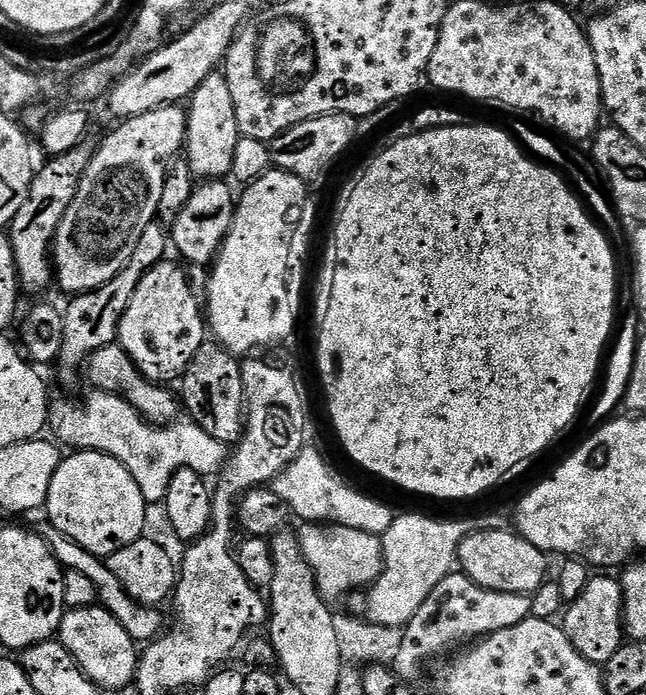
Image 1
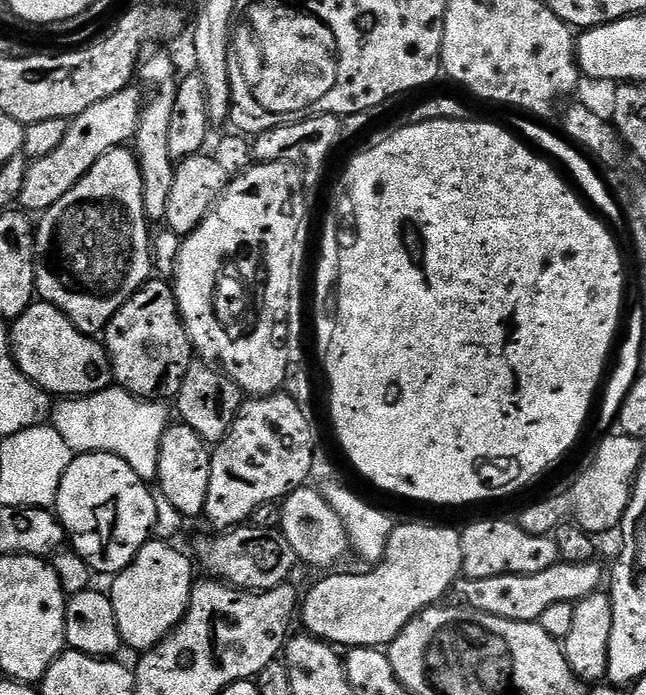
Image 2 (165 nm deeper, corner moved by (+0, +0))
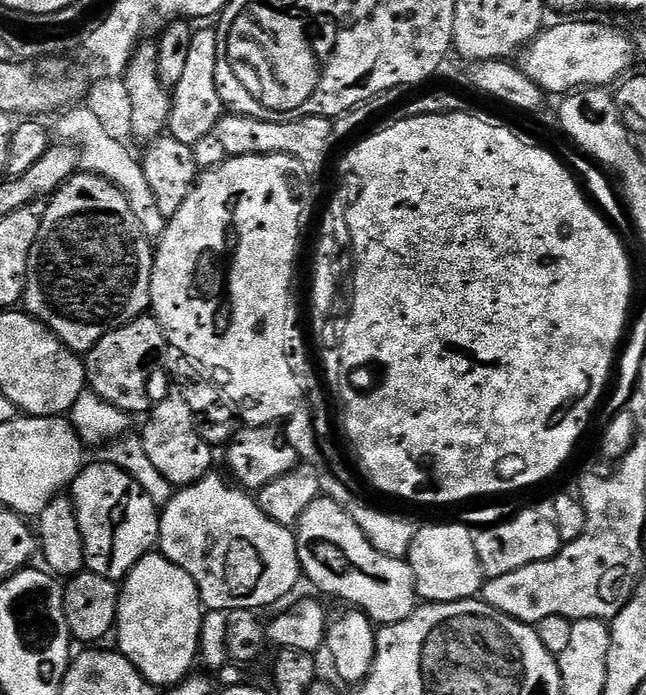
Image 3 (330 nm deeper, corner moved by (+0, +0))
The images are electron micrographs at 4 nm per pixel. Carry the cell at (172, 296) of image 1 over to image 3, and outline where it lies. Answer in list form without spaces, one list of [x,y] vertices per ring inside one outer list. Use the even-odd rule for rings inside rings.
[[[145,314],[134,318],[129,324],[115,328],[92,345],[91,352],[86,356],[87,387],[98,398],[104,399],[120,411],[147,414],[154,407],[152,392],[148,389],[148,383],[152,380],[152,367],[163,358],[164,351],[169,351],[169,348],[168,335],[155,316]]]

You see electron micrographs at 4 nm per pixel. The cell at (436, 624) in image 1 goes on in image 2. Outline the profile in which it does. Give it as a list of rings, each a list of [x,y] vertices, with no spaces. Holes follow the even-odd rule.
[[[563,562],[550,566],[538,574],[498,574],[498,578],[461,579],[458,589],[464,595],[463,603],[469,608],[494,614],[507,620],[539,621],[547,608],[554,602],[575,602],[586,598],[605,583],[606,572],[599,568],[599,563],[565,564]]]

